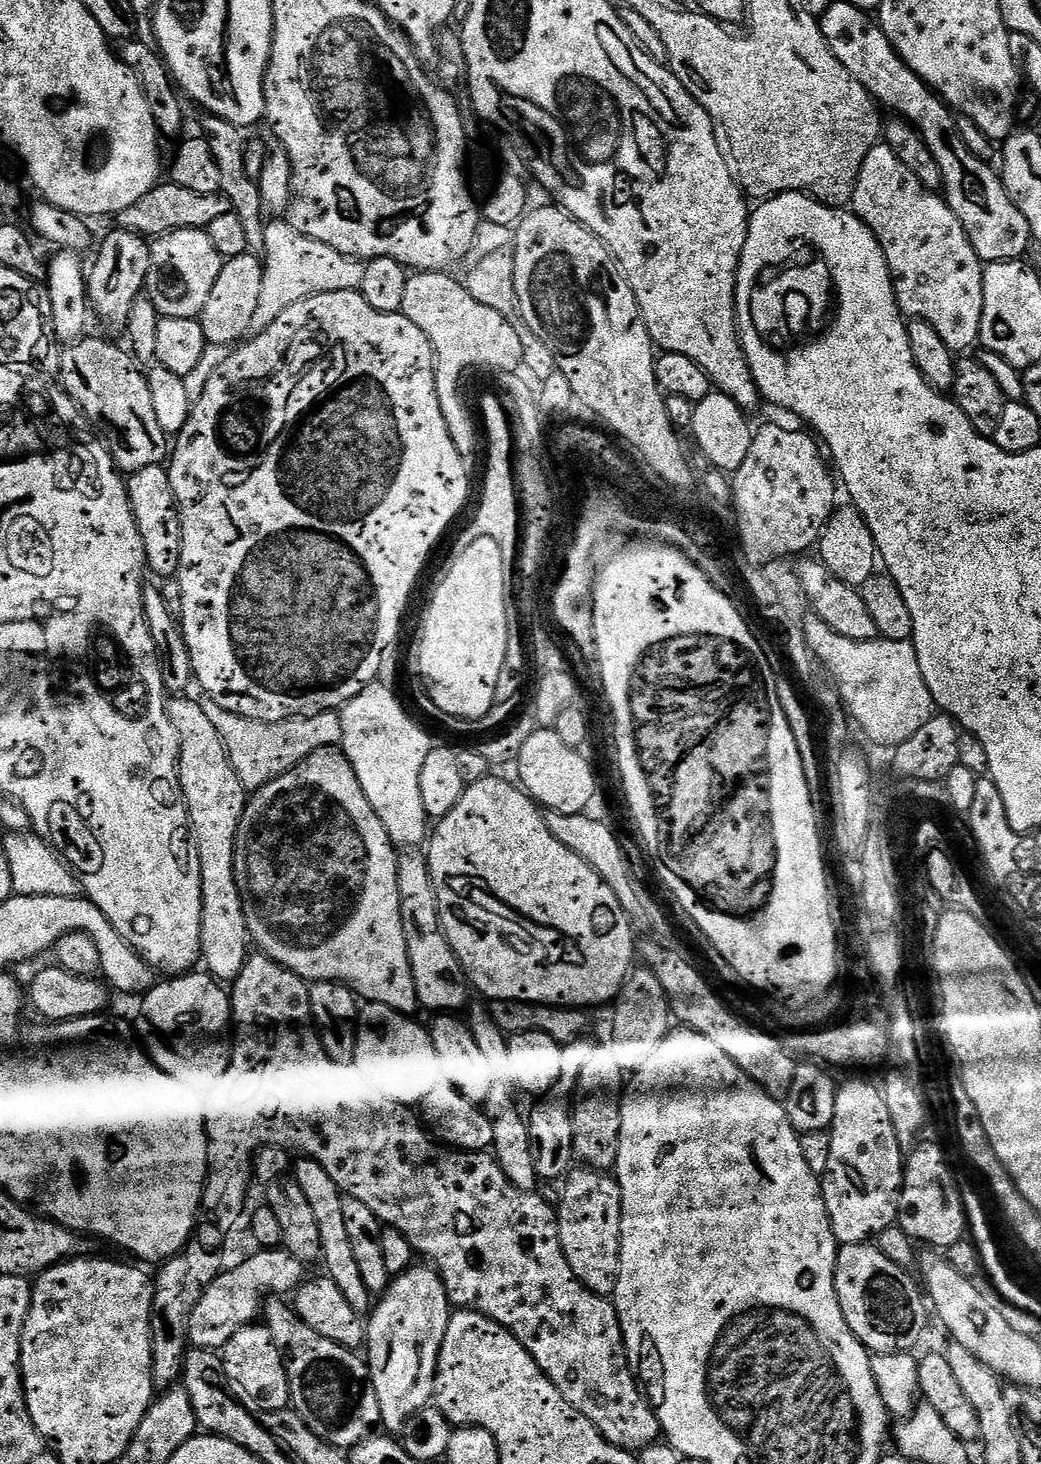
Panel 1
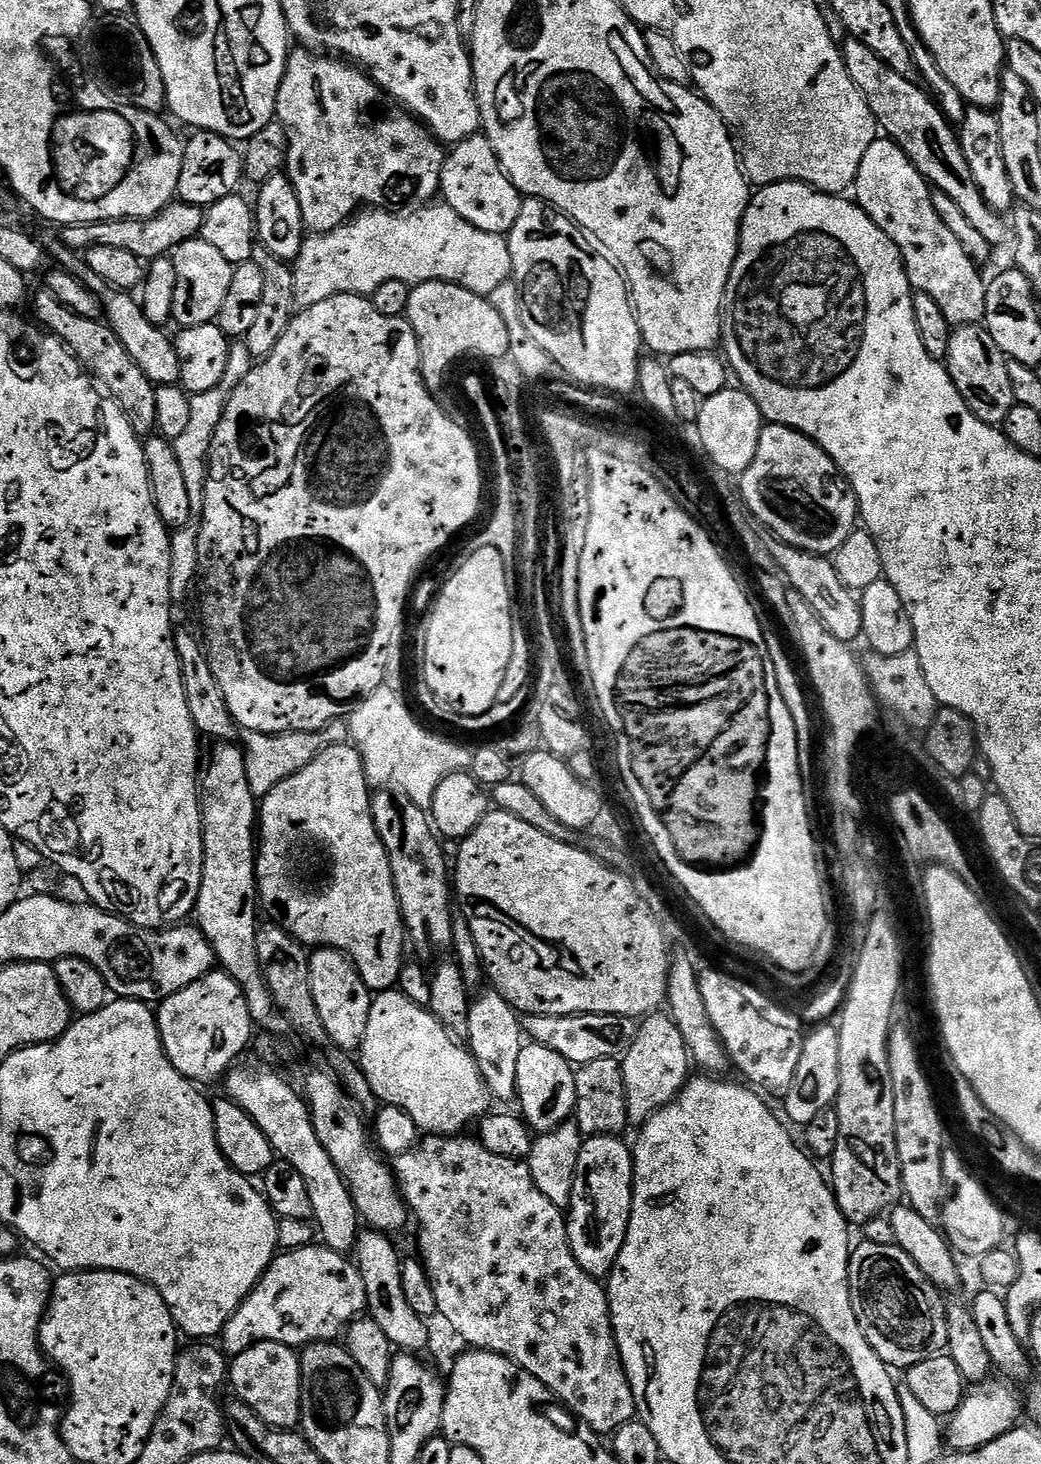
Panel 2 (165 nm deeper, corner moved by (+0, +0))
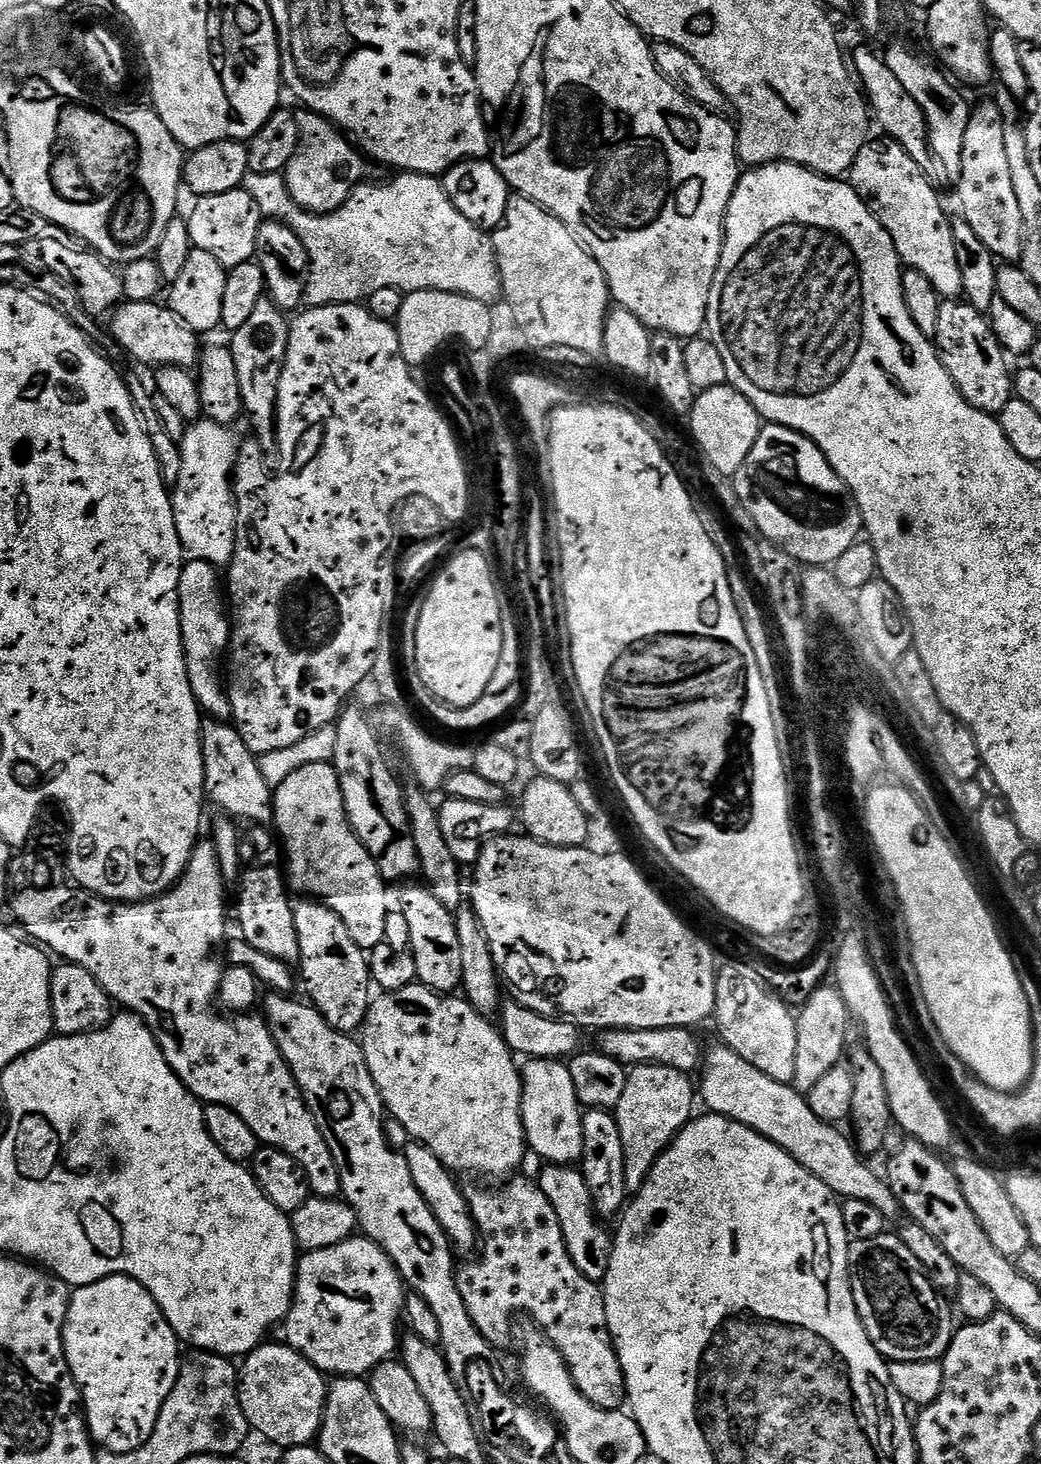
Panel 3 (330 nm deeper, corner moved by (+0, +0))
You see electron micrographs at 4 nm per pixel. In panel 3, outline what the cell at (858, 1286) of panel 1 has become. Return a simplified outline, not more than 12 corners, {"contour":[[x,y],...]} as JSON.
{"contour":[[899,1235],[851,1241],[848,1275],[885,1360],[946,1355],[953,1309]]}

